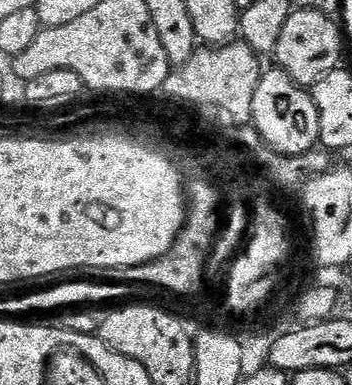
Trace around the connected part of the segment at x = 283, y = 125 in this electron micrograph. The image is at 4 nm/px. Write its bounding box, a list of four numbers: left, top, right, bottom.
[251,67,320,155]

